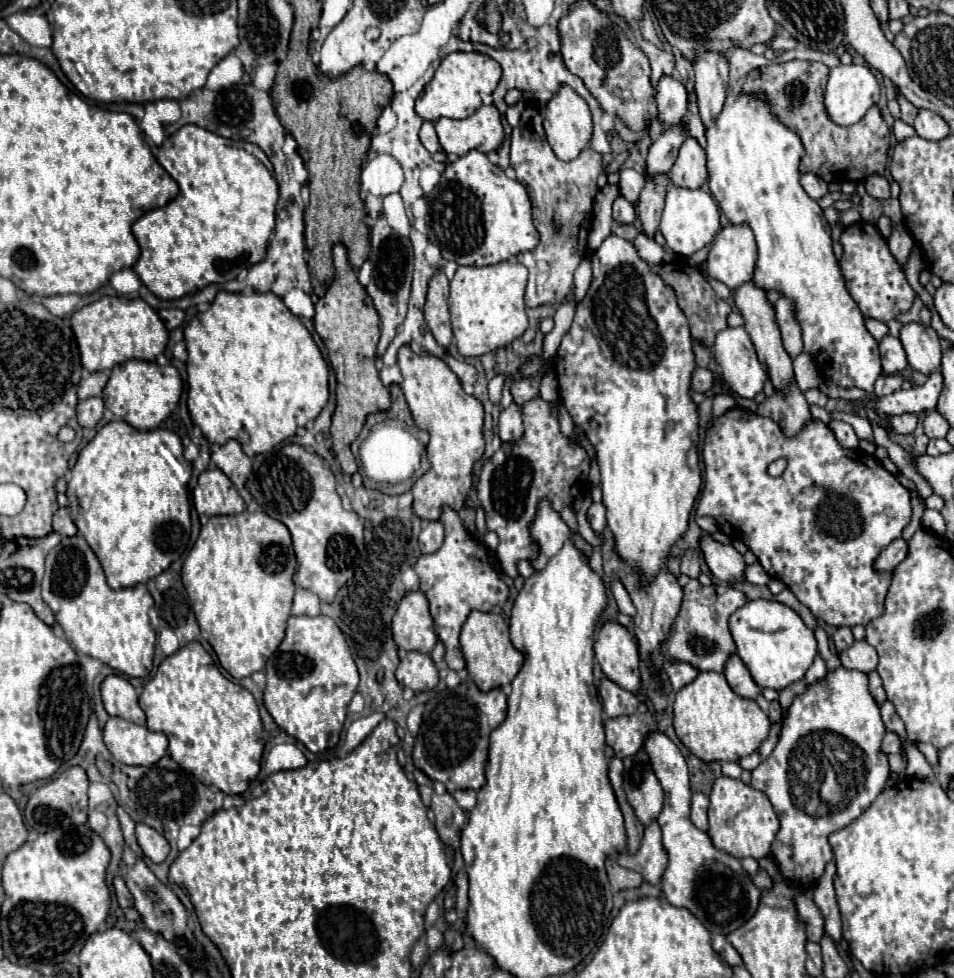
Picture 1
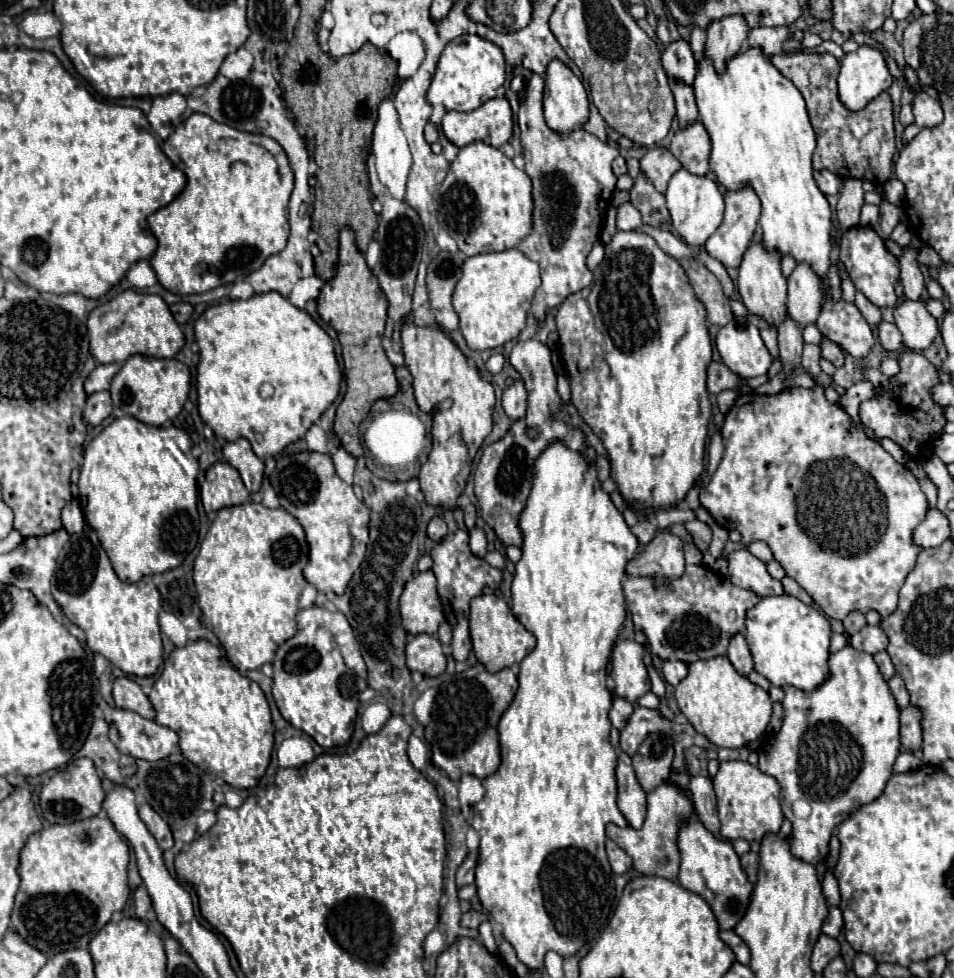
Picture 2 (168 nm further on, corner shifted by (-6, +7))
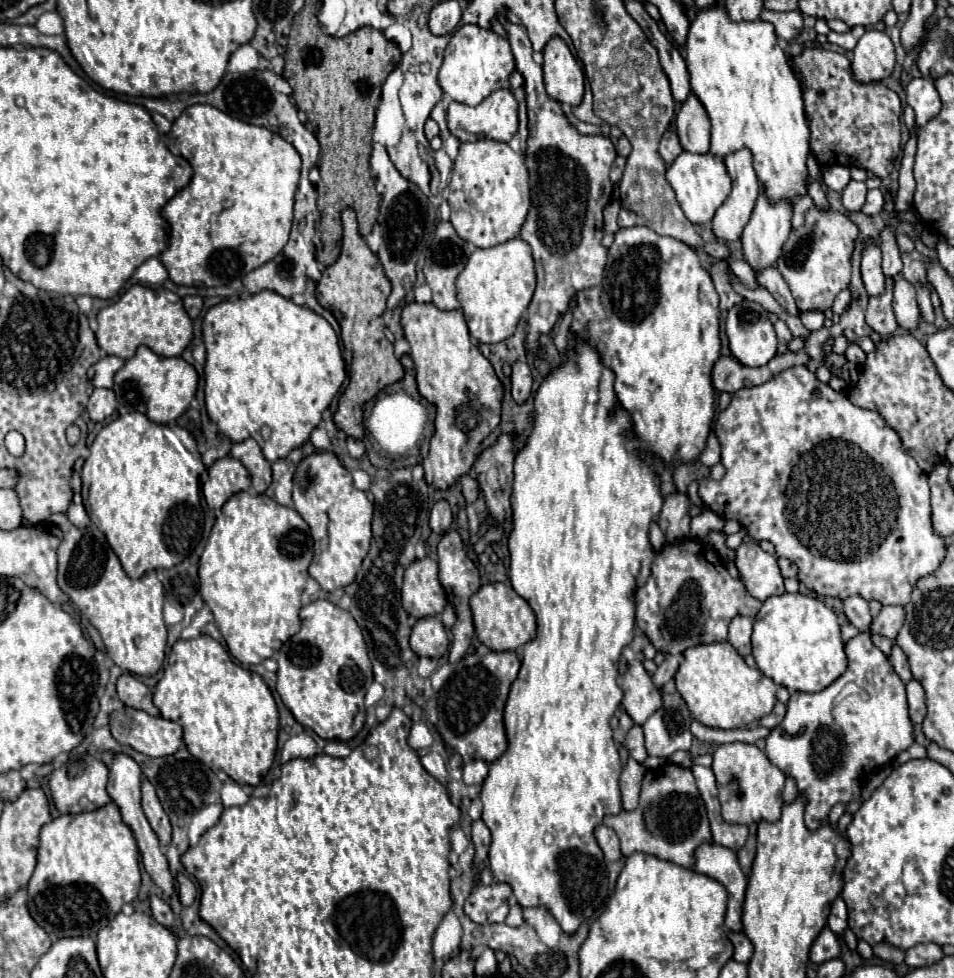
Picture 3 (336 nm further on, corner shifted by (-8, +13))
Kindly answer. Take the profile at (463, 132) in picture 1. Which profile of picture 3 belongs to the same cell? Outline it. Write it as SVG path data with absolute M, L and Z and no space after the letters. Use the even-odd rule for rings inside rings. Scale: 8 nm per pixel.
M497 90L489 94L479 106L451 102L447 108L447 126L461 142L475 142L477 138L509 142L517 134L517 100L511 90Z

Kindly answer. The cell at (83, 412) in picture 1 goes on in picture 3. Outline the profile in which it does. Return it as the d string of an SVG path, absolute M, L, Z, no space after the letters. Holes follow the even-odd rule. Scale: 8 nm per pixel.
M97 388L97 390L93 390L93 394L91 394L91 398L89 398L87 412L89 412L89 418L91 418L93 422L103 422L107 416L113 414L115 406L117 406L117 400L115 400L113 390Z

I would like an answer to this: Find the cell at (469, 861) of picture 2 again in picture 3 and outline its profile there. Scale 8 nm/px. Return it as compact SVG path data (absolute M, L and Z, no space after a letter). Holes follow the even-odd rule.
M475 820L473 822L473 832L471 832L473 844L475 844L475 866L481 864L483 860L487 860L487 852L489 852L489 844L491 844L491 834L489 828L483 824L483 820Z

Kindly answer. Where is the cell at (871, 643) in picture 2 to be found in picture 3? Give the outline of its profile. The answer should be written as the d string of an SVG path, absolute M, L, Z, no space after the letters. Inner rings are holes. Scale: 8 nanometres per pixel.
M883 606L879 616L873 618L871 632L877 632L885 638L895 640L903 622L905 622L905 608L903 606Z

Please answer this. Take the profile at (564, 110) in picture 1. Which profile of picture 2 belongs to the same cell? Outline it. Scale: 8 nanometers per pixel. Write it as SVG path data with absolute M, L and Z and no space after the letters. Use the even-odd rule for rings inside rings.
M559 60L547 66L545 74L545 120L547 126L561 136L589 120L589 98L583 82Z

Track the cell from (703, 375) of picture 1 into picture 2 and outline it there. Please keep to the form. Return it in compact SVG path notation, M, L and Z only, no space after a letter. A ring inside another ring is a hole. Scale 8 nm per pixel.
M711 362L707 368L707 390L711 394L719 394L721 390L727 390L727 388L749 392L747 386L739 386L739 376L727 370L723 362Z

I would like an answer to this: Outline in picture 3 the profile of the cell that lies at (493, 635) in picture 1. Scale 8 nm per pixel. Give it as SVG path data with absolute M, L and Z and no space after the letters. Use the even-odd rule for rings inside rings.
M507 582L481 586L479 592L471 596L471 612L479 640L491 650L517 650L535 636L535 612L527 604L527 600L523 600Z

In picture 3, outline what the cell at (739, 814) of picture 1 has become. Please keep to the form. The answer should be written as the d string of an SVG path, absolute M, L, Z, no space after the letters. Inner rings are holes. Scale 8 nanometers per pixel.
M745 742L719 744L717 750L713 752L711 768L717 778L723 820L749 826L759 820L777 822L781 818L781 806L783 806L781 794L783 794L785 774L775 764L771 764L767 754L759 750L755 744L745 744Z

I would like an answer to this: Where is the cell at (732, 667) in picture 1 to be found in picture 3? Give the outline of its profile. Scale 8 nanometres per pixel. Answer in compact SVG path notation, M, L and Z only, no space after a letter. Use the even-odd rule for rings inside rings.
M735 616L729 624L729 642L741 656L751 654L751 630L753 618L749 616Z

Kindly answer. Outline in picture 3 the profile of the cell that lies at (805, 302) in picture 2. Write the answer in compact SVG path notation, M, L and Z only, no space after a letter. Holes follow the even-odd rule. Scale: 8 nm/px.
M811 206L805 212L805 222L799 228L793 228L785 246L783 258L777 268L789 284L799 312L807 310L827 310L831 308L835 296L849 288L851 284L851 254L859 236L857 224L837 210L821 210ZM827 254L827 258L823 256Z

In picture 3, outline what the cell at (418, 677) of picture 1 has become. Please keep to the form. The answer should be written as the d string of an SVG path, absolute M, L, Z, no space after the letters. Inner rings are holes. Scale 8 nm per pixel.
M437 616L419 618L411 632L411 648L417 656L441 658L447 652L449 638Z

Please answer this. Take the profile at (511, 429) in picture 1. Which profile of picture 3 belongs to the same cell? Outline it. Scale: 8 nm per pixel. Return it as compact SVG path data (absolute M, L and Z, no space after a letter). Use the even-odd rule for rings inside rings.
M515 362L513 364L513 374L511 374L511 394L515 402L525 402L531 394L531 370L527 362Z

